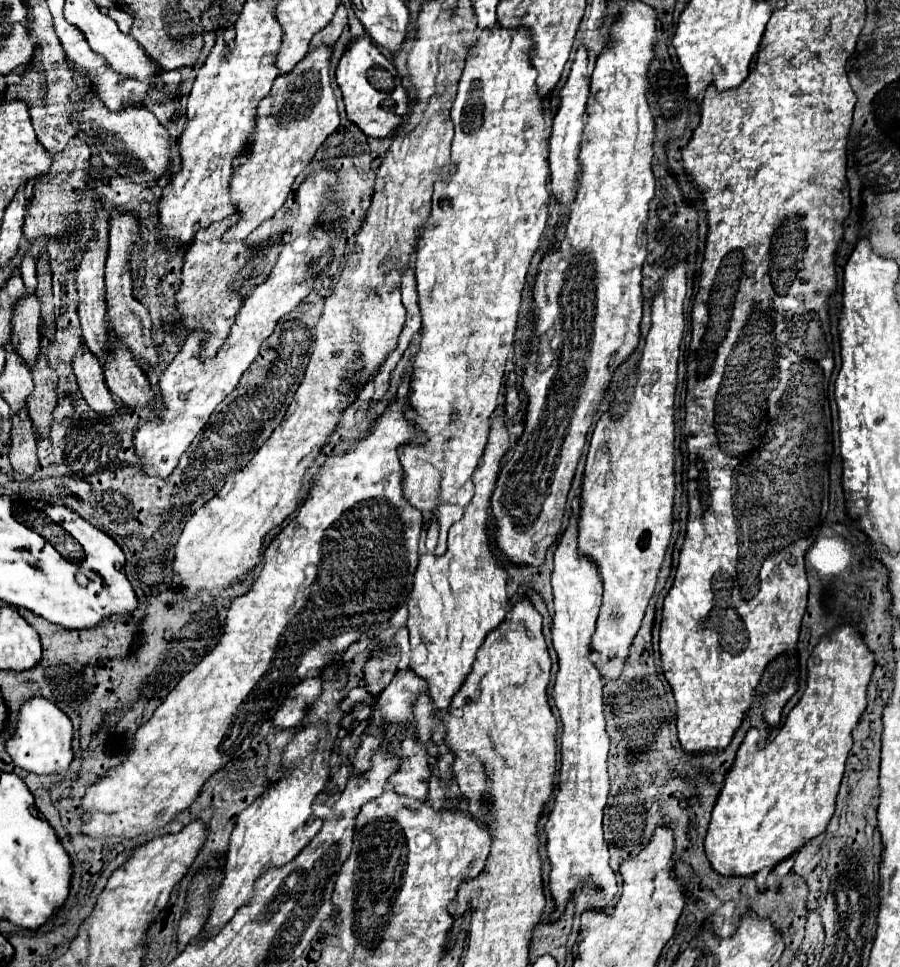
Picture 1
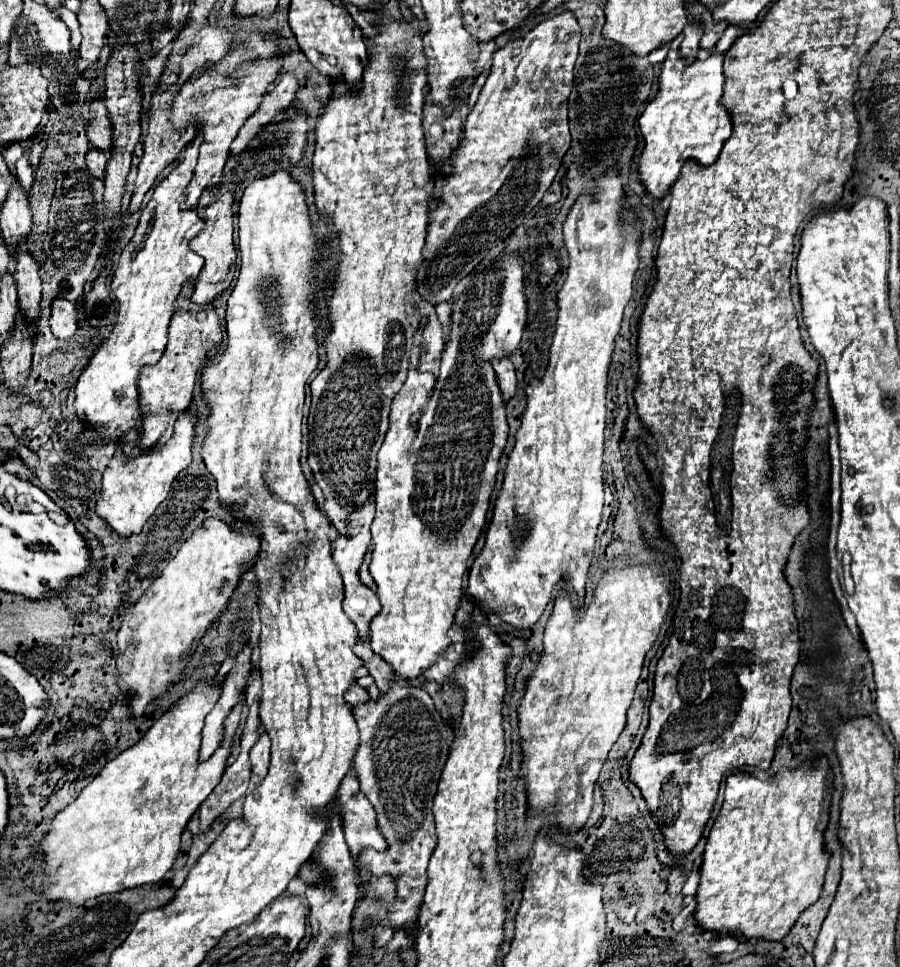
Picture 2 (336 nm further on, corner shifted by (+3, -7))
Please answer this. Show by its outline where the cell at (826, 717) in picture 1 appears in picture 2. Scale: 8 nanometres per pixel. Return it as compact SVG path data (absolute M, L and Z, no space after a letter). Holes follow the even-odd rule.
M819 757L815 763L805 763L799 769L783 769L779 771L775 777L771 777L769 781L759 781L747 773L735 773L727 777L727 789L723 795L723 805L721 811L711 827L707 845L705 845L705 853L703 853L703 865L701 865L701 881L697 887L697 907L695 907L695 919L699 923L699 927L703 931L711 931L721 935L741 935L743 939L765 939L765 941L781 941L783 937L787 937L787 933L791 931L791 927L797 921L797 915L801 915L809 905L813 905L823 889L825 883L825 871L827 871L827 861L829 861L829 853L825 853L823 849L823 831L827 827L829 821L829 801L831 801L831 789L829 789L829 781L833 779L833 773L829 769L829 763L825 757Z

